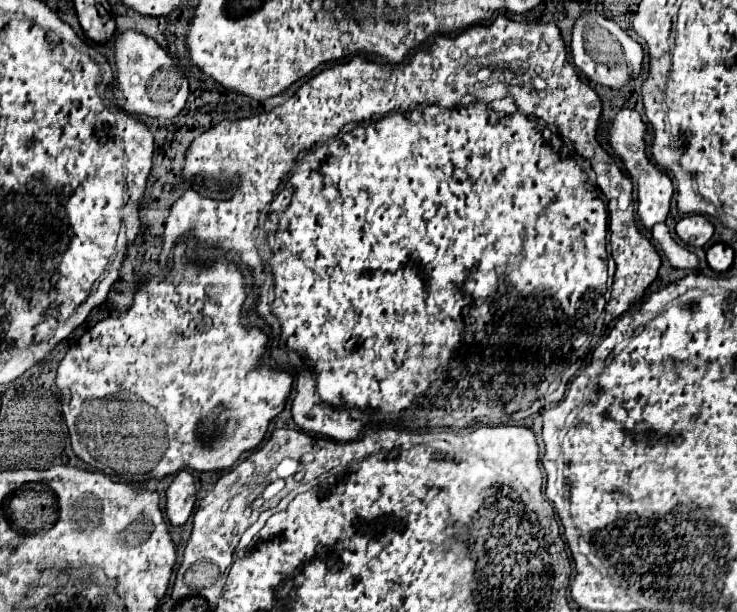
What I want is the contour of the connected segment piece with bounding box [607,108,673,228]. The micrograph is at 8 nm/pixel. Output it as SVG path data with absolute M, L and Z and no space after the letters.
M625 108L625 110L619 110L615 114L615 118L611 120L607 142L613 148L613 152L623 160L623 166L629 172L631 180L639 184L639 218L641 218L645 228L653 228L657 222L665 222L665 218L669 214L673 184L671 184L671 178L647 158L645 134L647 134L647 126L643 124L639 112Z

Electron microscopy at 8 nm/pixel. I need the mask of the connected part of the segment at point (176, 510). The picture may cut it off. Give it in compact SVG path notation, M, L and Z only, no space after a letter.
M181 470L167 488L165 516L173 526L183 526L191 516L193 506L195 506L193 476L187 470Z

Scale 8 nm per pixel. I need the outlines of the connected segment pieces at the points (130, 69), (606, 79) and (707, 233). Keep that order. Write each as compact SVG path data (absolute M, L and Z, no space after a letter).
M125 30L115 36L115 66L117 66L117 82L113 86L119 106L135 116L151 116L151 118L173 118L177 116L189 96L187 76L181 72L177 62L149 36Z
M595 12L581 14L573 24L571 34L571 56L575 66L591 80L601 86L609 88L623 88L633 76L641 72L643 64L643 48L635 40L627 36L625 30L621 30L613 20L607 20Z
M699 214L681 218L675 230L677 230L677 236L689 246L705 246L713 236L713 224Z

